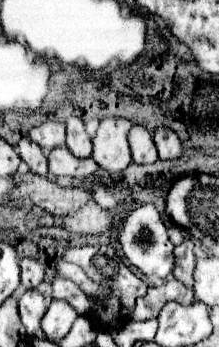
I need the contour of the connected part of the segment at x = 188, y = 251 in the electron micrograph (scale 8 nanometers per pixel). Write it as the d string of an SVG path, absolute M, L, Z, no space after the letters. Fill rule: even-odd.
M186 238L180 246L174 248L174 278L192 288L192 272L194 272L194 244L190 238Z

